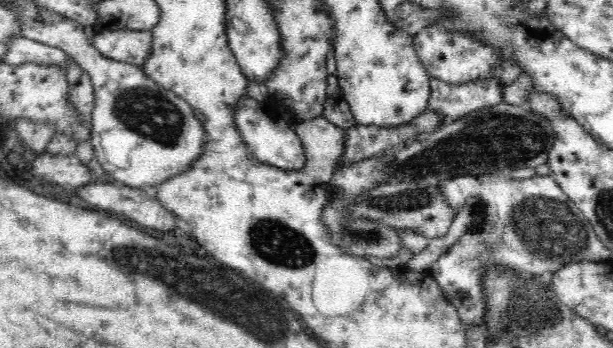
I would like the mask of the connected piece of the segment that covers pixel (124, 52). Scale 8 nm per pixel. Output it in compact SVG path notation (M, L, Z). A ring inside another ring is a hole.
M96 29L91 39L93 46L104 56L114 61L136 63L140 66L149 58L152 45L150 30Z

